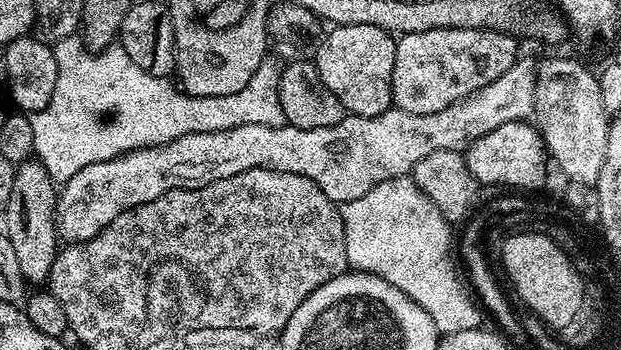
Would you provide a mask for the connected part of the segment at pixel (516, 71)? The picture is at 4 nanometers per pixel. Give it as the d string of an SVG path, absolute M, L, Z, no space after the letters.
M525 57L518 58L511 69L491 81L491 85L479 89L467 99L459 100L455 105L449 105L447 109L439 109L439 113L407 113L390 109L375 117L346 114L339 125L327 125L327 129L239 125L226 131L191 133L165 143L162 147L144 147L138 151L127 151L107 161L95 161L87 165L87 169L79 169L79 173L75 173L75 177L71 177L60 188L57 196L57 234L66 244L86 243L107 225L111 225L119 213L127 213L127 209L147 205L147 201L155 201L168 191L203 189L215 181L223 181L223 177L247 173L247 169L271 169L302 175L315 181L315 185L319 185L319 189L323 189L323 193L327 193L329 200L335 204L355 201L363 197L363 193L371 193L371 189L383 181L408 176L413 167L423 161L423 157L439 149L464 152L470 143L483 137L483 133L491 133L491 129L499 129L499 125L528 120L535 111L537 69L536 62L532 63Z

